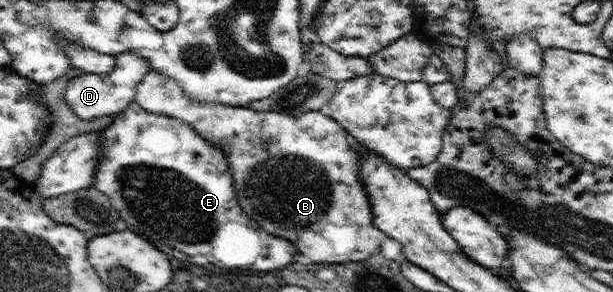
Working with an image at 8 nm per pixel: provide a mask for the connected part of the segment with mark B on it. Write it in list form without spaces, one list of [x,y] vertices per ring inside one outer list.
[[[153,69],[139,83],[135,102],[150,113],[186,122],[206,141],[219,145],[229,161],[235,196],[242,211],[268,233],[291,241],[298,253],[309,257],[312,263],[340,264],[342,261],[367,260],[380,249],[384,236],[388,236],[373,224],[370,202],[359,178],[357,148],[347,131],[320,110],[293,117],[278,112],[254,111],[246,106],[193,101],[175,79]]]

